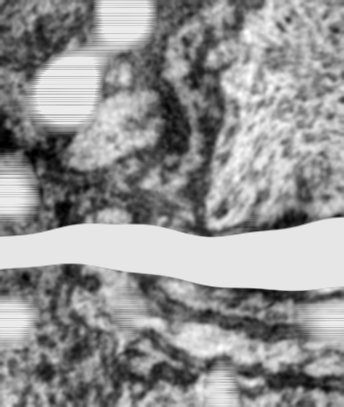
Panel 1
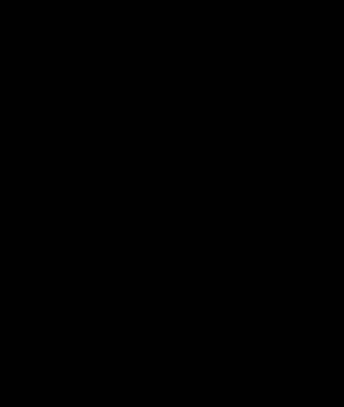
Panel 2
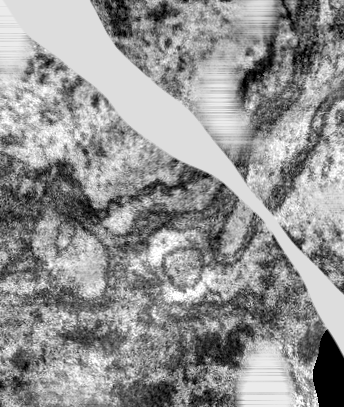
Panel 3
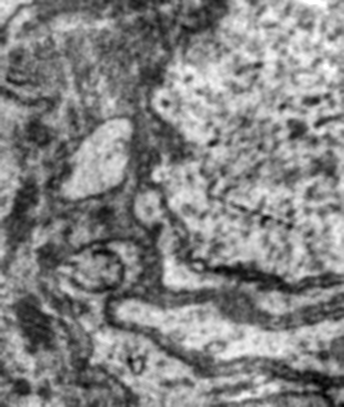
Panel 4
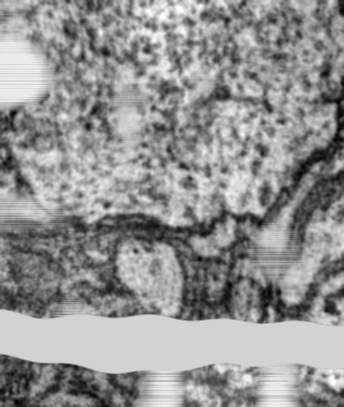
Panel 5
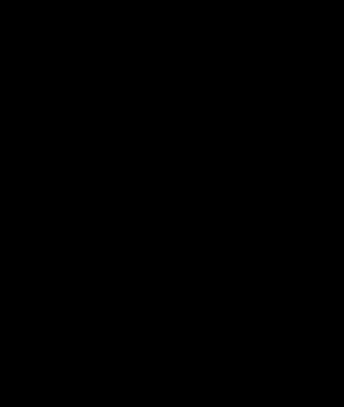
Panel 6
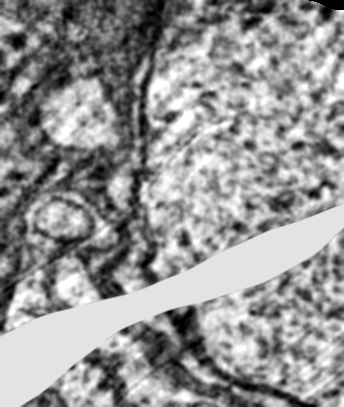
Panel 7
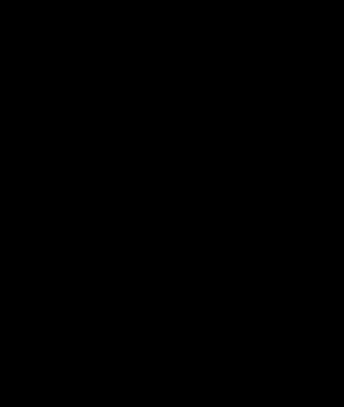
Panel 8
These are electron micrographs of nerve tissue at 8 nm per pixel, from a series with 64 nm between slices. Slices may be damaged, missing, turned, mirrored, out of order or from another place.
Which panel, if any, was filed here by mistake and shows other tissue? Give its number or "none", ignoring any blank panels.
none

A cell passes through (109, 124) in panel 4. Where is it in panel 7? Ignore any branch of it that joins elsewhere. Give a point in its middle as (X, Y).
(79, 114)

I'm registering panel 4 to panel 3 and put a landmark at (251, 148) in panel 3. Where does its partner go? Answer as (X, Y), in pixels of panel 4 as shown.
(211, 300)

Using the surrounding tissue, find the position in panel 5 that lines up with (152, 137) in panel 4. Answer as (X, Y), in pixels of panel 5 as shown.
(143, 211)

